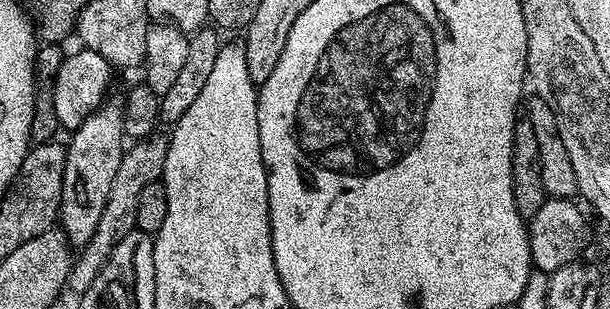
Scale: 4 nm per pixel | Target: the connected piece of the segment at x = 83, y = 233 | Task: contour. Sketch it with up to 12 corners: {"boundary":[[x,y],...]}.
{"boundary":[[123,106],[70,131],[58,225],[93,240],[125,153]]}

